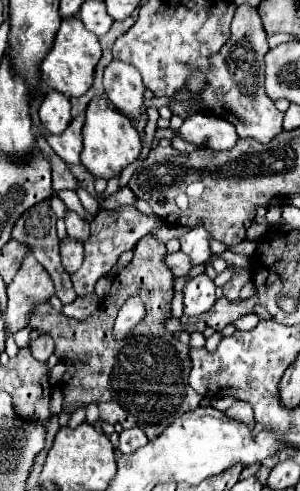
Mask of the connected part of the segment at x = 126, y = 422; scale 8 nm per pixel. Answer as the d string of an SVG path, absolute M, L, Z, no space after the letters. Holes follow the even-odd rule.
M152 235L142 237L134 247L134 259L118 273L118 283L112 283L112 289L102 299L100 307L84 321L70 321L70 317L54 311L50 303L40 303L32 309L28 327L44 331L54 339L54 355L68 367L68 375L72 377L62 381L62 409L66 413L72 415L78 407L96 403L102 423L120 423L122 429L140 427L148 439L154 439L176 417L200 405L202 395L198 395L188 383L192 369L190 347L182 345L178 337L164 327L172 317L170 301L174 283L170 269L162 263L164 255L166 247L162 241ZM130 295L140 295L146 307L146 317L126 339L114 339L112 325L116 313Z

